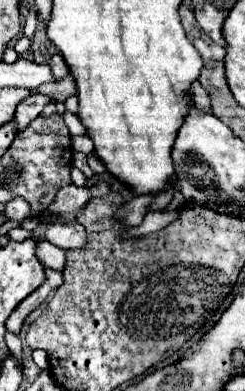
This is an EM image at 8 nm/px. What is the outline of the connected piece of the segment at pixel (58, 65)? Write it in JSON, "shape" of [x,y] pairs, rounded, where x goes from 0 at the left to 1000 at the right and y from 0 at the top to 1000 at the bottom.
{"shape":[[[229,136],[212,151],[204,151],[204,171],[212,171],[212,187],[220,187],[220,202],[253,202],[286,176],[269,171],[269,156],[253,151],[245,136]]]}

